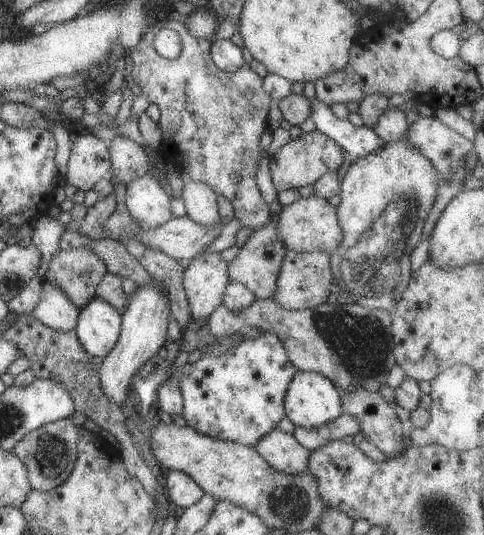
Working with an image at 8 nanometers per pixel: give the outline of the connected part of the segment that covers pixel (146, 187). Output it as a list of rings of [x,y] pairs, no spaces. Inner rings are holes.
[[[144,174],[125,185],[126,209],[140,228],[156,228],[172,219],[171,197],[160,188],[160,184],[152,176]]]

